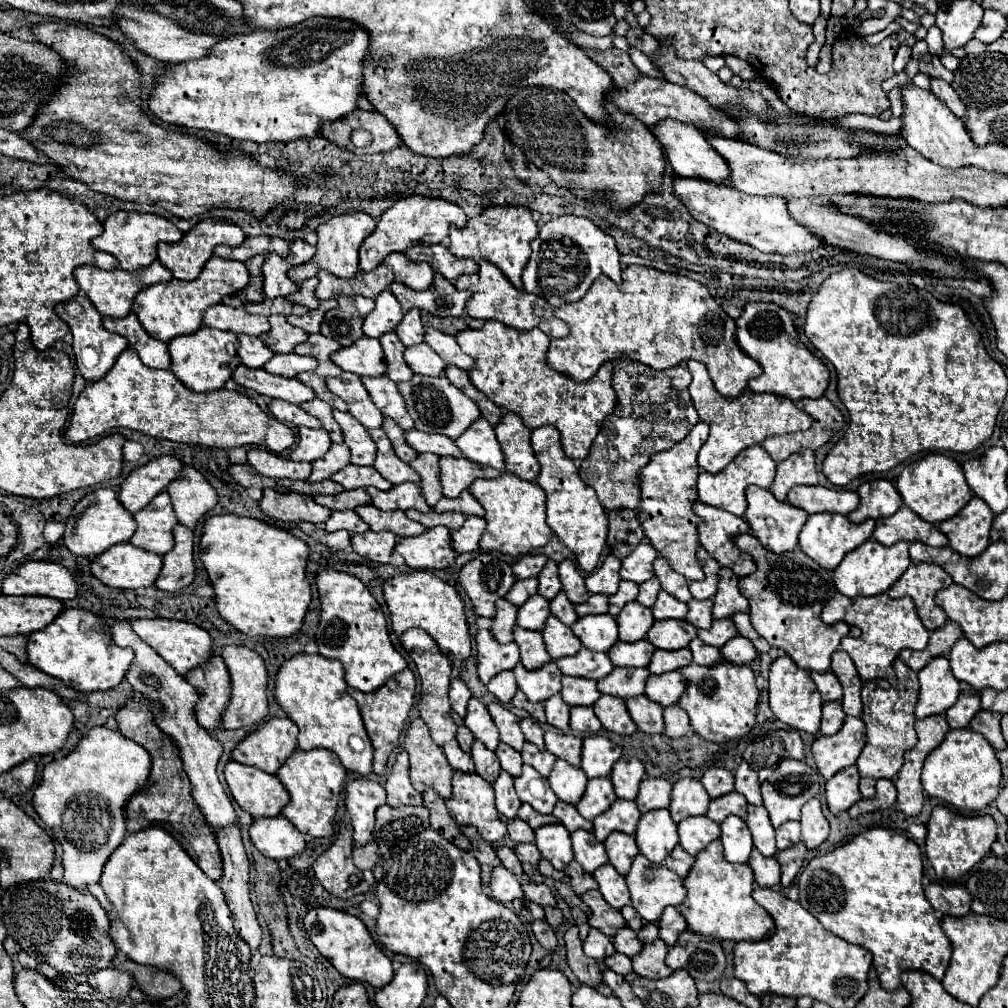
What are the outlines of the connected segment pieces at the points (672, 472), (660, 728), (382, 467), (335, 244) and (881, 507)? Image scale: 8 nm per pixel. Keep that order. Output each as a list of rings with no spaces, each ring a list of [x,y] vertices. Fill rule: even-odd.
[[[698,422],[690,434],[674,444],[670,450],[660,452],[650,458],[650,462],[638,472],[642,486],[642,502],[638,506],[638,520],[650,540],[650,544],[658,550],[660,556],[668,558],[670,566],[686,576],[688,580],[702,580],[702,564],[696,560],[698,544],[698,516],[692,506],[698,500],[696,494],[696,478],[700,474],[700,466],[696,462],[698,450],[708,438],[708,424]]]
[[[638,696],[638,698],[630,698],[626,700],[628,712],[632,716],[632,720],[636,722],[638,730],[646,732],[646,734],[656,734],[656,732],[664,732],[664,708],[656,702],[652,702],[648,696]]]
[[[378,428],[378,430],[370,430],[370,436],[372,436],[372,440],[374,440],[376,446],[378,446],[378,456],[376,456],[374,468],[376,468],[386,480],[390,480],[392,484],[420,482],[420,476],[418,476],[406,462],[402,462],[402,460],[396,456],[396,452],[394,452],[394,448],[392,448],[386,432],[382,432],[382,430]]]
[[[350,212],[350,214],[340,214],[340,216],[334,216],[332,220],[328,220],[326,224],[318,226],[318,244],[316,244],[316,254],[312,260],[308,260],[306,264],[302,266],[294,266],[290,268],[288,272],[288,278],[296,284],[304,282],[306,278],[310,276],[316,276],[320,270],[328,270],[330,274],[338,276],[338,278],[350,278],[350,276],[356,276],[360,272],[360,266],[358,266],[358,250],[364,242],[366,236],[370,236],[376,228],[376,222],[372,216],[368,216],[366,212]]]
[[[876,478],[858,486],[860,506],[848,514],[852,522],[862,522],[866,518],[890,516],[902,506],[900,492],[886,478]]]

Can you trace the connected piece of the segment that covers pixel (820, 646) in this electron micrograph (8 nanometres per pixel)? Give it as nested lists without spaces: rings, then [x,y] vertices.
[[[740,534],[734,544],[752,554],[758,566],[758,570],[748,578],[740,578],[740,592],[750,602],[750,618],[756,632],[774,648],[786,650],[800,668],[808,672],[830,670],[830,656],[840,648],[840,640],[844,636],[860,636],[860,630],[846,622],[824,624],[820,618],[824,604],[838,592],[832,572],[814,564],[814,560],[810,560],[810,556],[802,550],[794,550],[784,556],[770,554],[752,534]]]

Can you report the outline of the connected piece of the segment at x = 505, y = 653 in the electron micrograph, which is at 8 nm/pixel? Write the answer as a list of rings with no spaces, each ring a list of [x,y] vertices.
[[[480,630],[476,636],[478,650],[478,676],[484,684],[490,682],[498,672],[512,670],[520,662],[518,644],[498,644],[490,630]]]

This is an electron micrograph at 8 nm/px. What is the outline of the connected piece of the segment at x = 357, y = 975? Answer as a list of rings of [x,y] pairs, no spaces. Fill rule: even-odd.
[[[314,908],[304,916],[304,928],[318,952],[328,958],[342,976],[356,982],[368,982],[374,988],[384,988],[392,980],[394,970],[390,958],[376,946],[360,918],[334,908]]]

